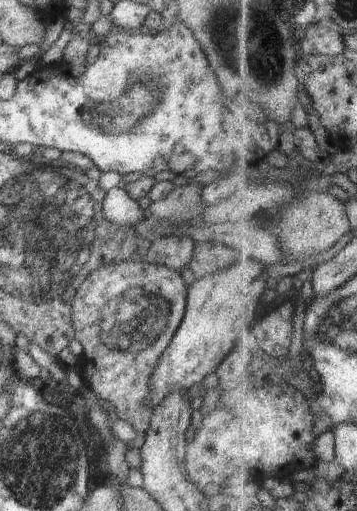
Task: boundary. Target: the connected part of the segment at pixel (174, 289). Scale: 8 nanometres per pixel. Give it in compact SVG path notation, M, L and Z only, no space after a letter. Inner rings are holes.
M148 259L141 262L108 263L88 275L77 289L72 302L75 339L83 347L78 367L85 389L93 391L101 402L109 404L112 413L128 421L140 435L149 428L153 412L150 404L144 404L151 393L151 377L185 314L187 286L181 272L152 263Z

